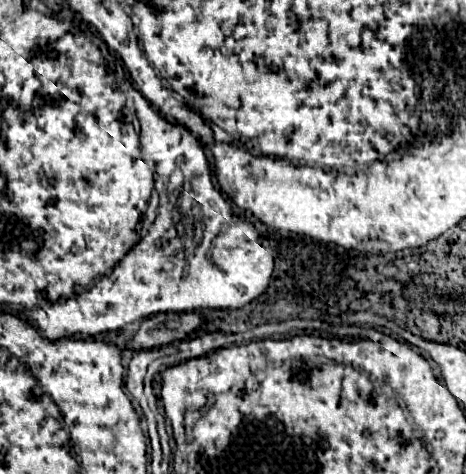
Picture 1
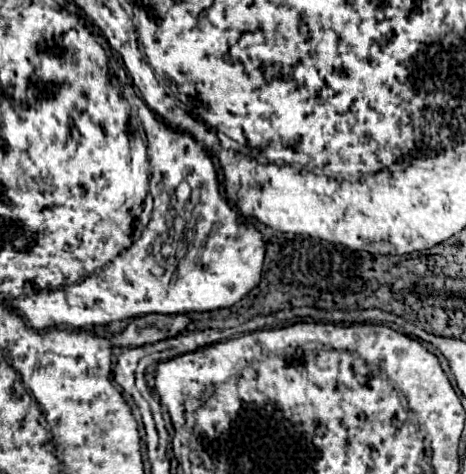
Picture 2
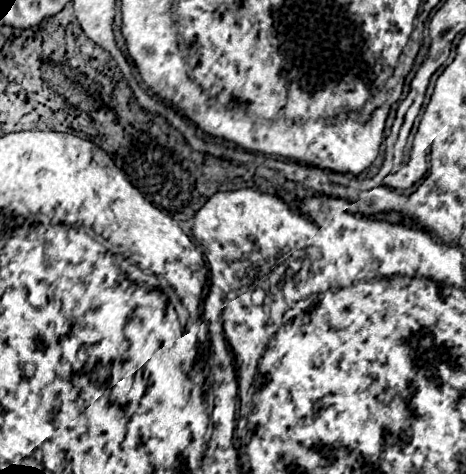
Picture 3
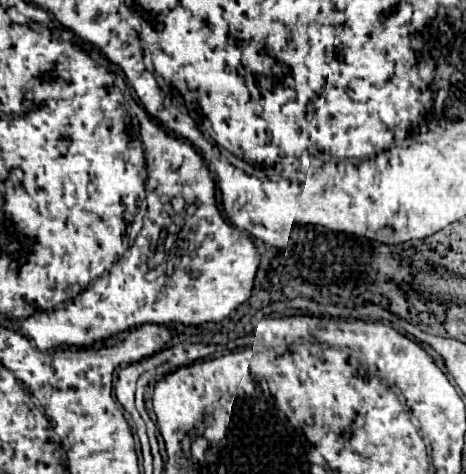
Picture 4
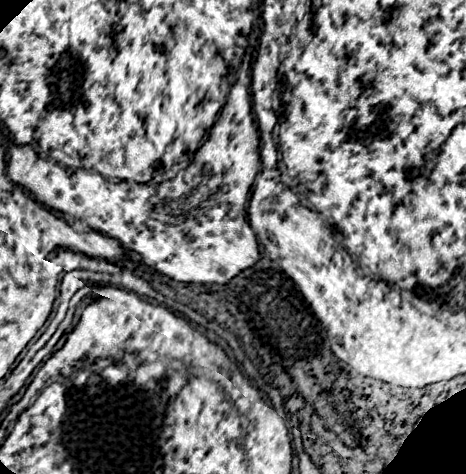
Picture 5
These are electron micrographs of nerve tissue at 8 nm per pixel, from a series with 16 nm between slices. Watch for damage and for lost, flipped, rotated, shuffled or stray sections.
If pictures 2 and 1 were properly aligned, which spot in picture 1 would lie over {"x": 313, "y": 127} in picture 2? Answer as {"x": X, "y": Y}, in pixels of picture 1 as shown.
{"x": 306, "y": 118}

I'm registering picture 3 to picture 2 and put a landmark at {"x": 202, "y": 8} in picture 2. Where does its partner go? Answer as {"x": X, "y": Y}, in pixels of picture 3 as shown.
{"x": 137, "y": 450}

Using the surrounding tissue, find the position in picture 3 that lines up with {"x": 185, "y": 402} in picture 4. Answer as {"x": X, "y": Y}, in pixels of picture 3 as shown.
{"x": 342, "y": 139}

